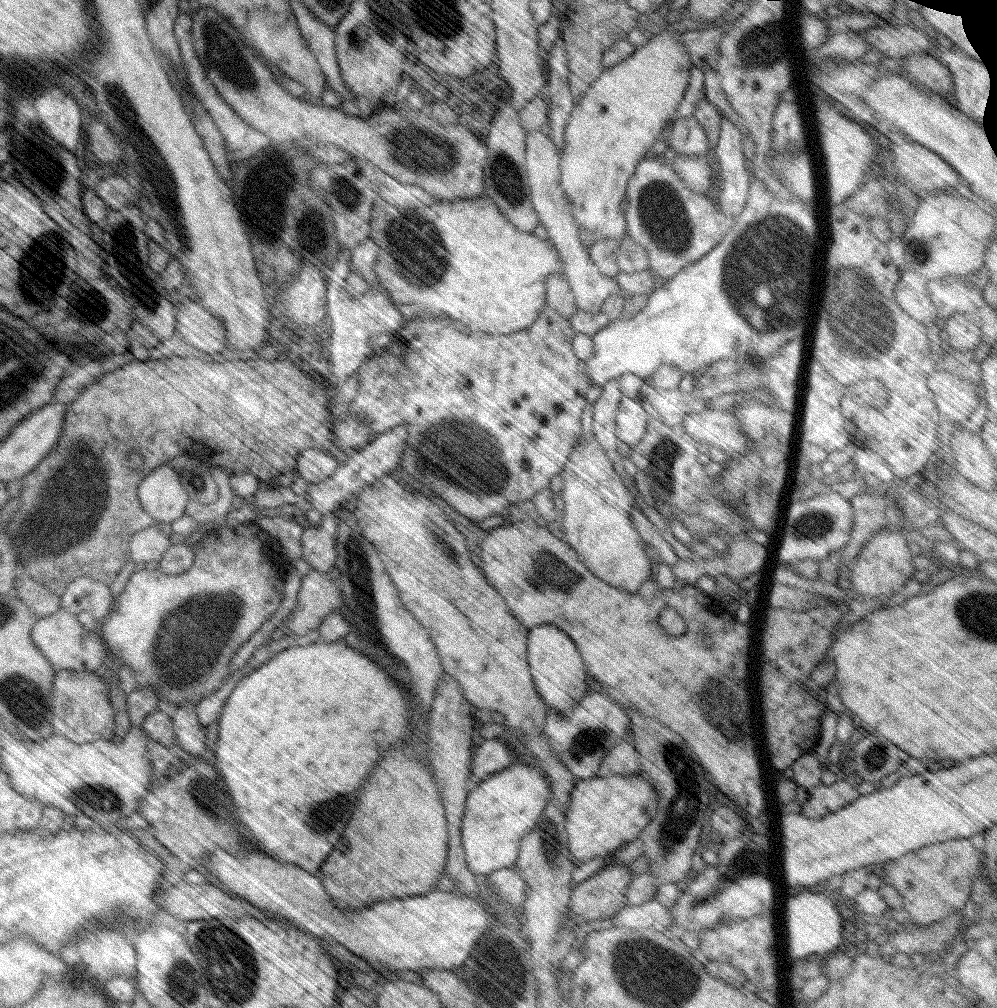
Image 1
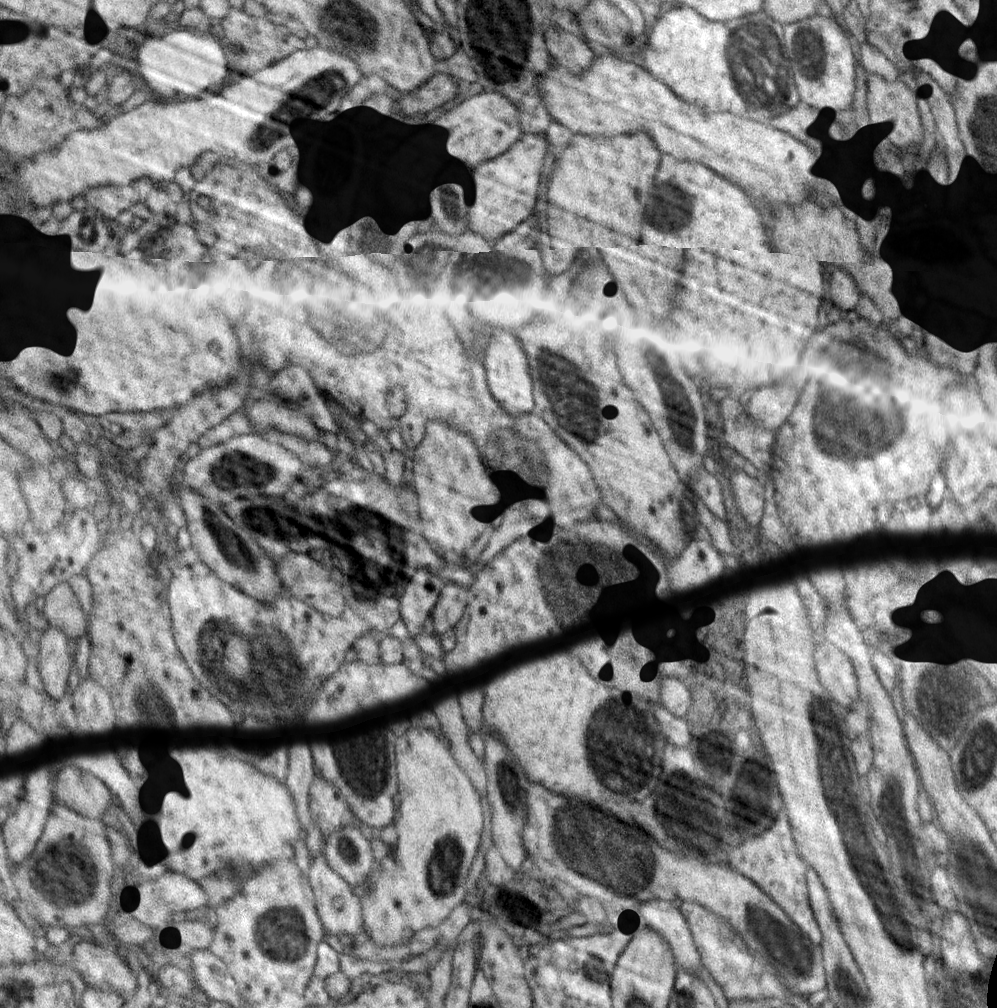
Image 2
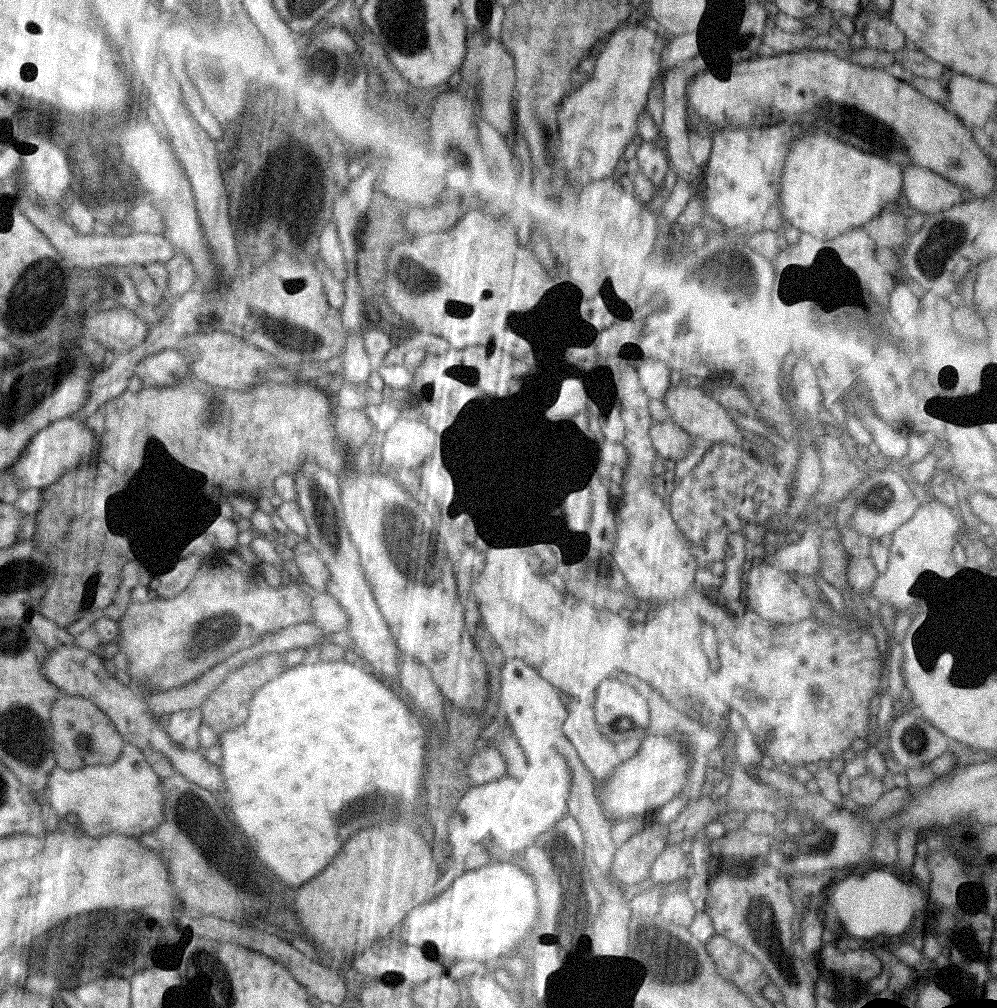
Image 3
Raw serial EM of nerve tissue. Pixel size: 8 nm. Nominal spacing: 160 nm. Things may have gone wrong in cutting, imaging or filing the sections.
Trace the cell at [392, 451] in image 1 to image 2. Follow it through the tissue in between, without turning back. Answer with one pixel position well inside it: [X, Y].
[701, 563]

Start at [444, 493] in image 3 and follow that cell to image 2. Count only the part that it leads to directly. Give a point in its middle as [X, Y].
[560, 615]

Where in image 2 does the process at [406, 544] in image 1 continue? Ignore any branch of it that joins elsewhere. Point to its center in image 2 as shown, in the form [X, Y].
[578, 387]

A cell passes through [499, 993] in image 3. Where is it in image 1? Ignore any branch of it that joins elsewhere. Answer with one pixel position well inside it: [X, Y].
[457, 996]

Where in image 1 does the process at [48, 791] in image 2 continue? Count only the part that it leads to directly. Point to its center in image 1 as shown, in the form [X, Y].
[975, 92]

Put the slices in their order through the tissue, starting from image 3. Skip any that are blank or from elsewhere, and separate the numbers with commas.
3, 1, 2

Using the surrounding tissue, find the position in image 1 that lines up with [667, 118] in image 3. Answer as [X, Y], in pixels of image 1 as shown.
[716, 105]

